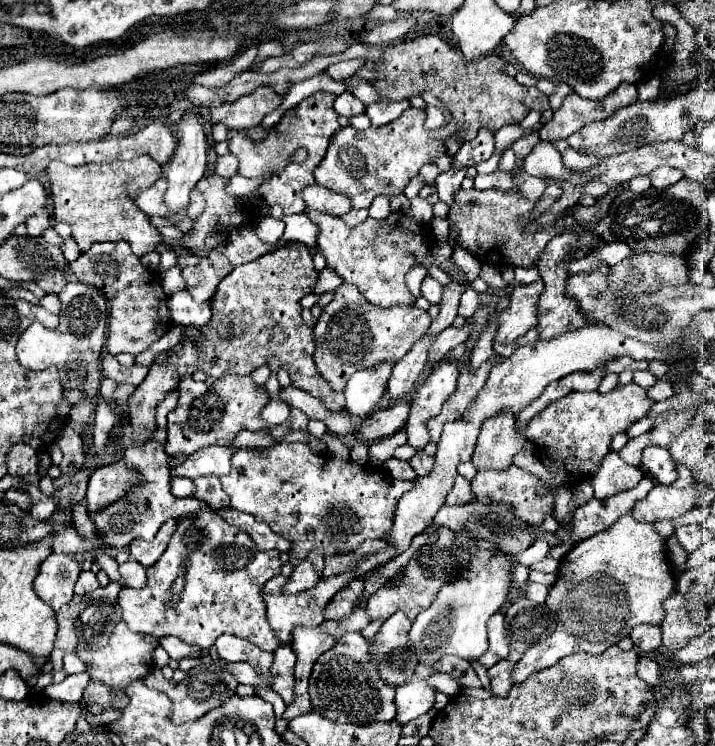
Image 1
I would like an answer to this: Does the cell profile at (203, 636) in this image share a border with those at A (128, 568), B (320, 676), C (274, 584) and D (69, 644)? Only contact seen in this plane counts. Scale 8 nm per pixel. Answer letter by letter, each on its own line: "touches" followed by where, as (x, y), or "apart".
A: touches (139, 587)
B: apart
C: touches (267, 581)
D: touches (118, 604)

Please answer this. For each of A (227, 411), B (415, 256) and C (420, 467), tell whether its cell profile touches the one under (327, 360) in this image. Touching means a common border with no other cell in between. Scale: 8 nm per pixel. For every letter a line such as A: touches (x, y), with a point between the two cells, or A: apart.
A: apart
B: touches (371, 302)
C: apart

